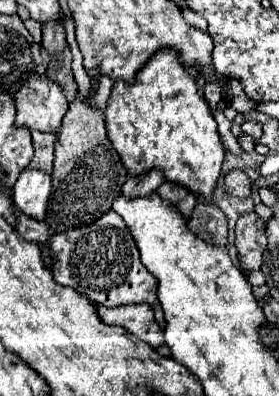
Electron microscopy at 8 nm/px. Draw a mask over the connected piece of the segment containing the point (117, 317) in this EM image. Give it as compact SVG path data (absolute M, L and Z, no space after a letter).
M149 303L123 305L123 307L113 307L113 309L97 305L97 313L107 325L125 327L129 333L133 333L137 339L145 341L153 349L165 345L163 329L157 325Z

